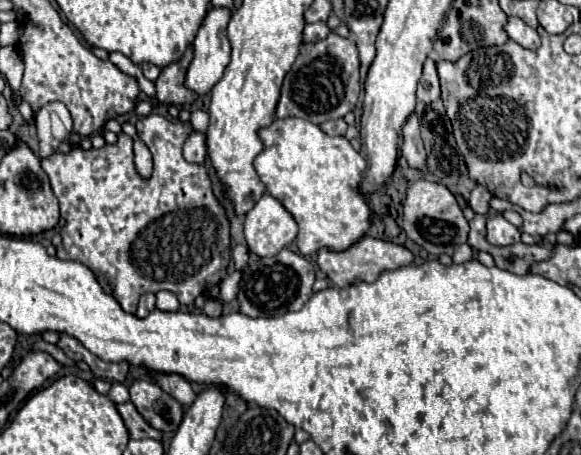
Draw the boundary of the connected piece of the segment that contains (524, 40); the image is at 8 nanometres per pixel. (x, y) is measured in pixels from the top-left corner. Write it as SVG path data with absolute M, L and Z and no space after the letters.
M514 16L508 18L504 30L506 30L506 34L510 36L510 40L518 42L520 46L524 46L524 48L528 48L528 50L534 50L534 48L538 48L538 44L540 44L538 32L536 32L534 28L526 26L520 18L514 18Z

